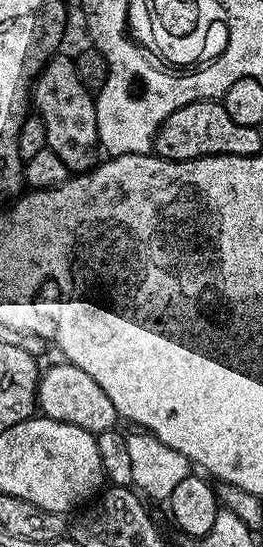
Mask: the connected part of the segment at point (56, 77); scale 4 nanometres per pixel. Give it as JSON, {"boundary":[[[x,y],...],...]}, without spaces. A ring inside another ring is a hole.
{"boundary":[[[56,56],[43,67],[33,87],[33,106],[45,124],[49,149],[67,165],[68,171],[86,172],[96,165],[95,150],[100,149],[97,112],[92,91],[81,84],[74,57]]]}

